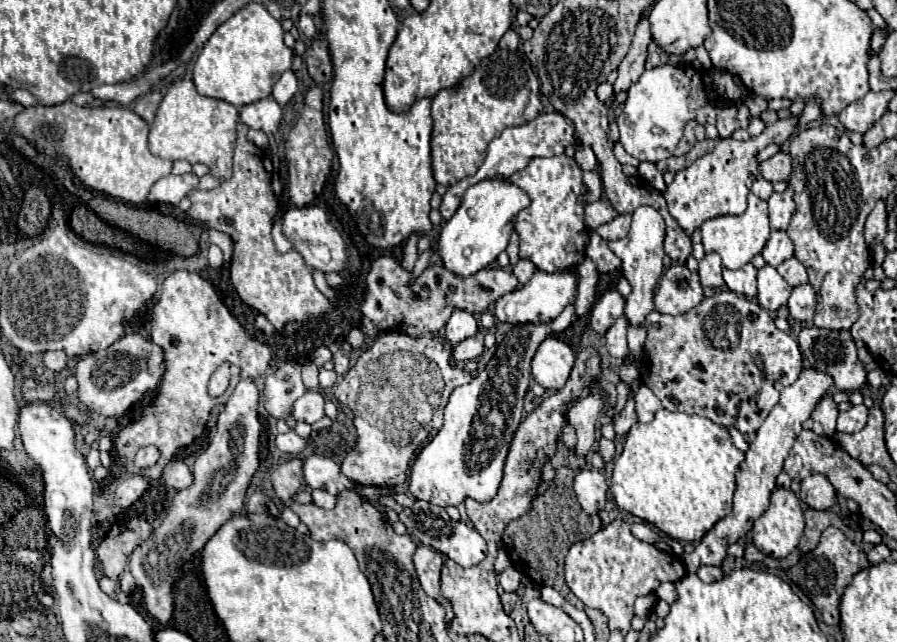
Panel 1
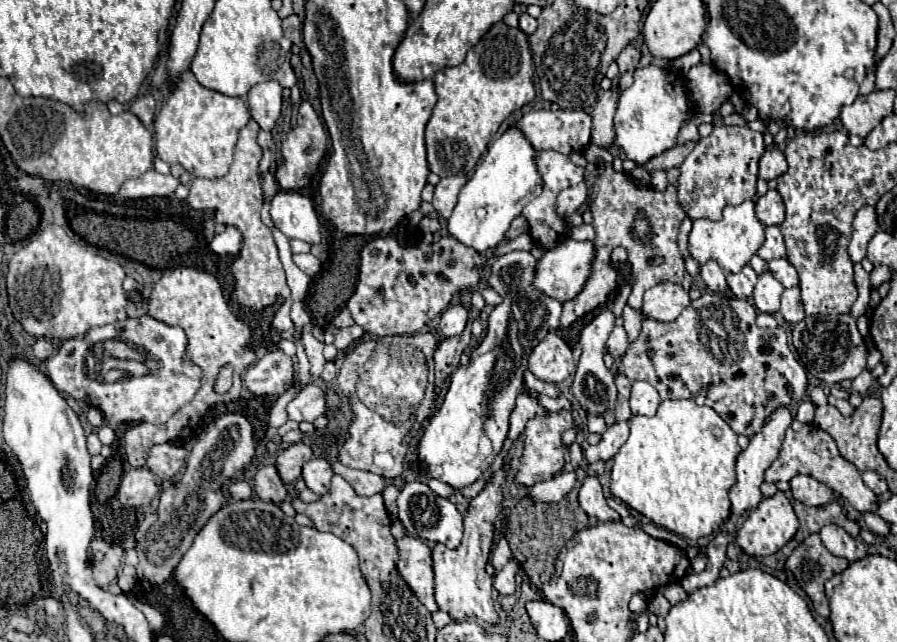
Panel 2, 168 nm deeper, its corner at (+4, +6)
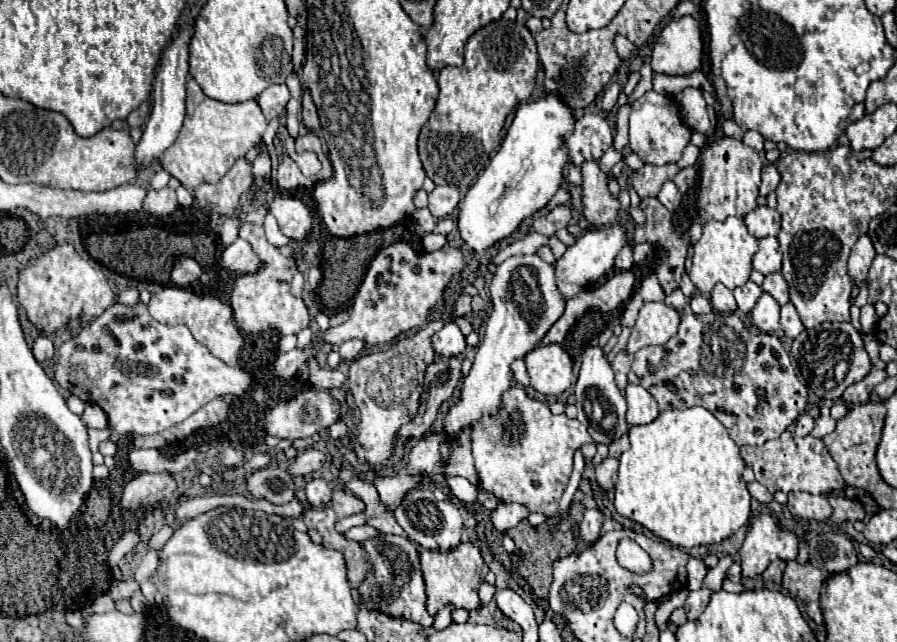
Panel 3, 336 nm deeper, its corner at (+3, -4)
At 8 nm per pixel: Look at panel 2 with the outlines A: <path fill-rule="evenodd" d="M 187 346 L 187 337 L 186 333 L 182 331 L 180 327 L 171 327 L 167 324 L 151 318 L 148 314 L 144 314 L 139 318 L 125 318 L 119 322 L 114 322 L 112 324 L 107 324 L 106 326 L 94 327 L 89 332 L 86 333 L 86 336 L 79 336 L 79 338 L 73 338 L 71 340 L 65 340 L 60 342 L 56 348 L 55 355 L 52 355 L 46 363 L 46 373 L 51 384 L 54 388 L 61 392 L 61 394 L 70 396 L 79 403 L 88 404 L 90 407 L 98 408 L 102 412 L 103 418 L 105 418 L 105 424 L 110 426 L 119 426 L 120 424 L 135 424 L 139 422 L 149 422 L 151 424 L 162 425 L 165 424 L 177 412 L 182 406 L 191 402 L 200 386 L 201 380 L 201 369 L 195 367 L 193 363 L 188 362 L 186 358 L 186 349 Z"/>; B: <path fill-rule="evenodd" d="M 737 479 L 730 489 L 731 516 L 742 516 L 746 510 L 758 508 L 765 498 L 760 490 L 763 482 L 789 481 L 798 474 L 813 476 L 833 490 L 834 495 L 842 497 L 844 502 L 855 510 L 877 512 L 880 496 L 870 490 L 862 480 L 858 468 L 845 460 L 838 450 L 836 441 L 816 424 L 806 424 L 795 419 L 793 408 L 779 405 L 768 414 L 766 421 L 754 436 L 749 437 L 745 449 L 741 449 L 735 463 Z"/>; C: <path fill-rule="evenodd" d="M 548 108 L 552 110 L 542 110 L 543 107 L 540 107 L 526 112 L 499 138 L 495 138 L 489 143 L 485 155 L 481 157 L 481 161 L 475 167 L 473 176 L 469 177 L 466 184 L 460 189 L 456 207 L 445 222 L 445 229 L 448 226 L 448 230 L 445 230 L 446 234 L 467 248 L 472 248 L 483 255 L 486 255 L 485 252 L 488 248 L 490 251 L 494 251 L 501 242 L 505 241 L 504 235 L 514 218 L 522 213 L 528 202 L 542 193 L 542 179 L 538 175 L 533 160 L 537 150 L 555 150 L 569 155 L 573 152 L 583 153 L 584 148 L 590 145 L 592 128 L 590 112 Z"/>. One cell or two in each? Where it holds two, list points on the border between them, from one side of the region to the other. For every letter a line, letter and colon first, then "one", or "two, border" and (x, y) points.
A: one
B: two, border (795, 419), (785, 432), (778, 455), (763, 474), (765, 480)
C: two, border (512, 127), (515, 127), (536, 151)

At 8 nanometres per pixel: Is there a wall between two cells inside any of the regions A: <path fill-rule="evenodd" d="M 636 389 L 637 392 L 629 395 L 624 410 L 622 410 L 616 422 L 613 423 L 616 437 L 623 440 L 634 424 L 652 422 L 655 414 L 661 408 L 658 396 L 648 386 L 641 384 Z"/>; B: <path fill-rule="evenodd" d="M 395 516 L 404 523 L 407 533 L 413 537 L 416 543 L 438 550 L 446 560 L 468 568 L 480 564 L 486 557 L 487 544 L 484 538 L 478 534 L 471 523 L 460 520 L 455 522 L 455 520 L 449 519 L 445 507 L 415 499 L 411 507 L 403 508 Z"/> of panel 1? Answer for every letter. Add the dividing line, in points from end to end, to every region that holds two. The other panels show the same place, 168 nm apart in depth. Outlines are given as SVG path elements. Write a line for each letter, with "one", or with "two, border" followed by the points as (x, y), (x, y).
A: two, border (633, 394), (634, 410), (639, 421)
B: one

